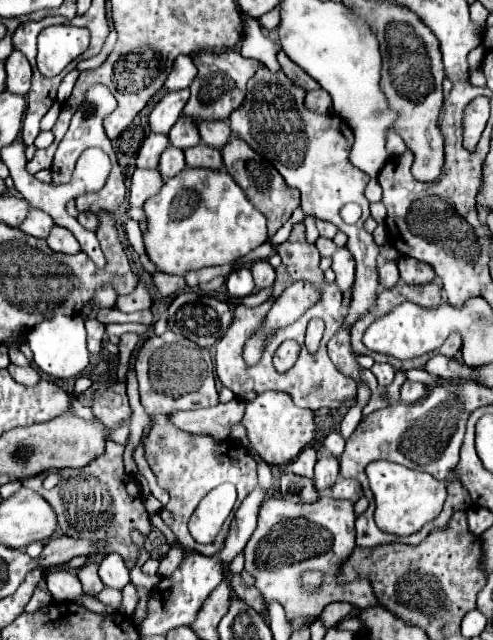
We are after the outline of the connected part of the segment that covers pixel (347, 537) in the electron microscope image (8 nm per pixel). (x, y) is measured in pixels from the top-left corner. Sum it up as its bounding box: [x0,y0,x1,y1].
[244,497,378,619]

